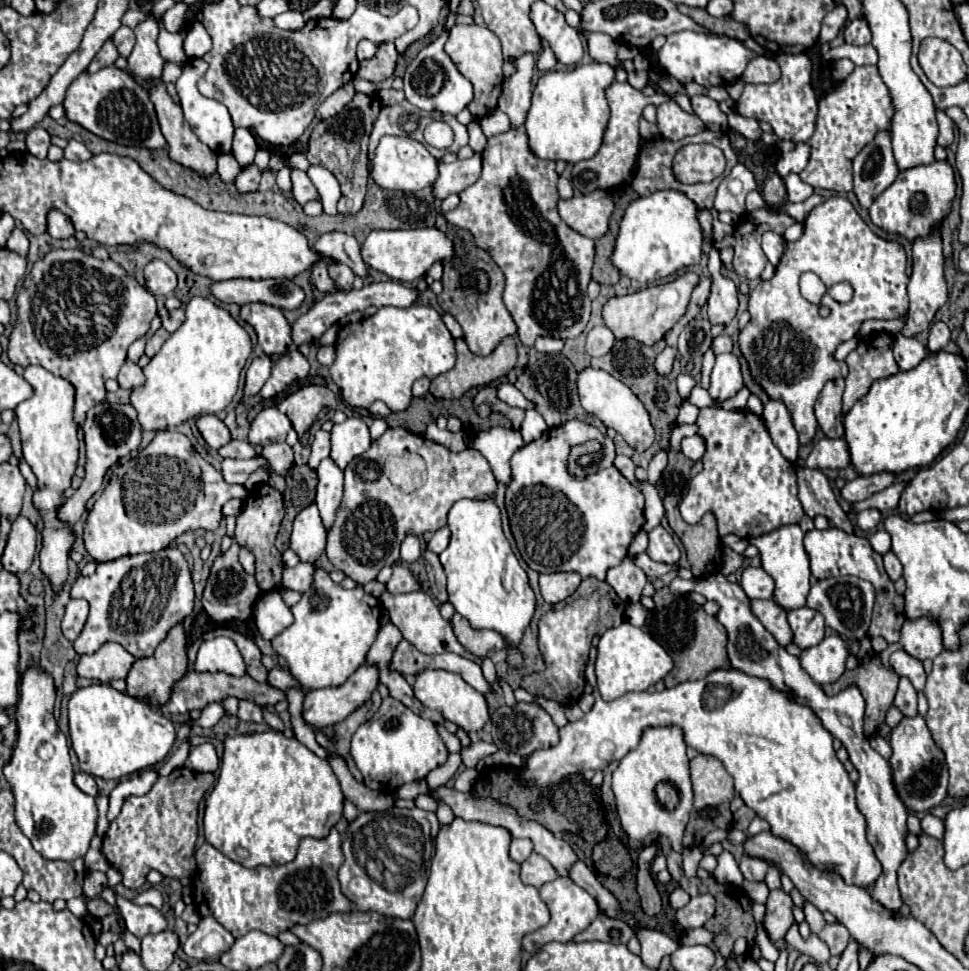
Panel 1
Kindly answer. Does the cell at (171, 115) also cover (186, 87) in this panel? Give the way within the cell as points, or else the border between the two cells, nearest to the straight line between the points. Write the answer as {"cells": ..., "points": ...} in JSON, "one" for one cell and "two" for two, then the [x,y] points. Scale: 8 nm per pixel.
{"cells":"two","points":[[180,106],[183,110],[184,120],[190,125],[192,132],[217,155]]}

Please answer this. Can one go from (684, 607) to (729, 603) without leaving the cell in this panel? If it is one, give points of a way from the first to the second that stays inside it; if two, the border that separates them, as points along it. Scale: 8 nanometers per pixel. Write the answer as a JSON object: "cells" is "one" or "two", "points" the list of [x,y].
{"cells":"two","points":[[715,616],[716,620],[720,622],[722,626],[724,626],[727,632],[727,653],[728,658],[731,662],[731,667]]}

